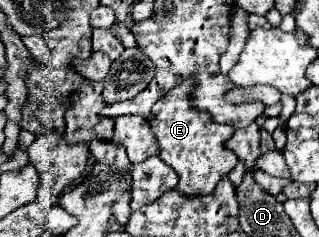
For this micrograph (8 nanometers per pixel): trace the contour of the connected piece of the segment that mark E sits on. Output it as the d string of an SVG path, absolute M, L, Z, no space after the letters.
M187 77L153 105L147 123L161 147L159 157L179 175L177 189L185 195L205 195L211 193L219 179L237 163L237 155L225 147L225 141L233 135L235 127L231 123L215 123L209 113L197 111L193 107L193 89L195 77Z

